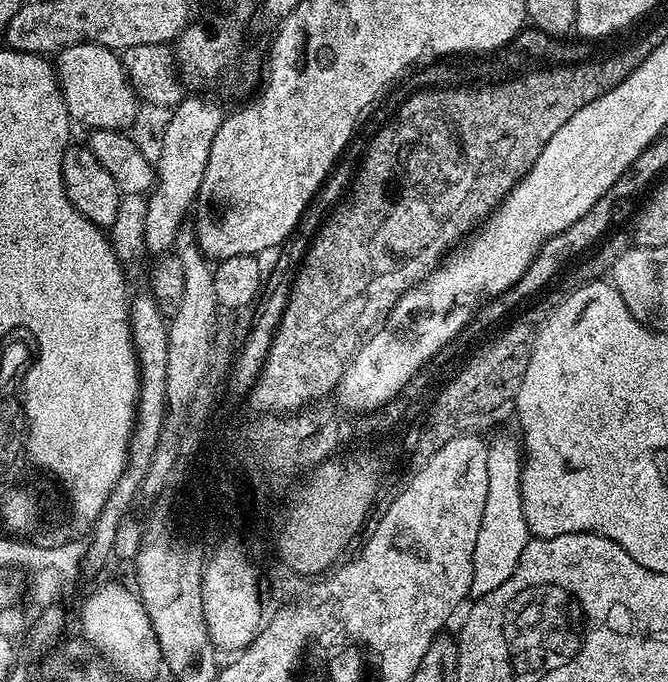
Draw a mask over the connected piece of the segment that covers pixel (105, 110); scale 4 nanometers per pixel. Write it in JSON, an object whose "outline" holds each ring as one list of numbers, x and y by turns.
{"outline":[[75,44,60,49,54,64,62,81,69,117,77,125,86,124,90,130,130,129,128,127,136,120,138,97,132,83,128,81,128,72,124,69,123,59,113,49,101,44]]}

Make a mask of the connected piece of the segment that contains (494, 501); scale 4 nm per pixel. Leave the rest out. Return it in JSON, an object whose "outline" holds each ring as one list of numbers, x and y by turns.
{"outline":[[499,429,492,440,489,439,486,454,486,506,482,509,482,526,478,526,478,542,474,546,474,562,472,563,472,591,473,597,479,598,490,594,490,590,498,590,510,574,518,566,522,558,522,550,526,550,530,539,526,514,522,510,522,494,520,493,520,470,522,467,522,444,519,435,512,429]]}

